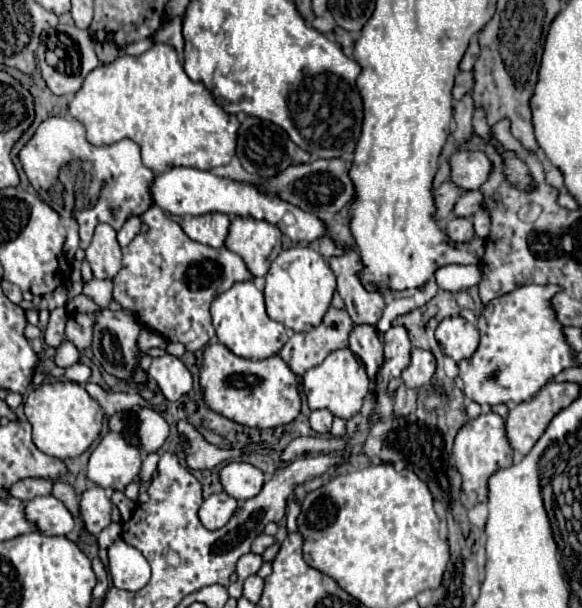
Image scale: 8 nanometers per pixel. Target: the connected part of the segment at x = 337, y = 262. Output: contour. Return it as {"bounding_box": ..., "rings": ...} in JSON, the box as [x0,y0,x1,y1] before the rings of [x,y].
{"bounding_box":[330,250,384,326],"rings":[[[346,250],[344,256],[330,258],[330,268],[338,280],[338,294],[346,304],[346,312],[354,324],[374,326],[384,310],[384,296],[380,290],[368,290],[360,282],[362,262],[354,250]]]}

